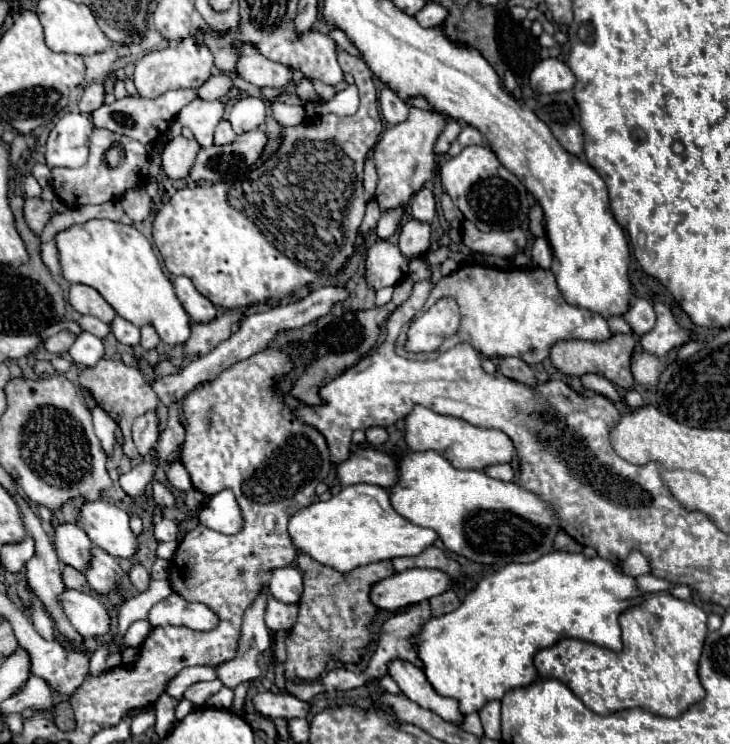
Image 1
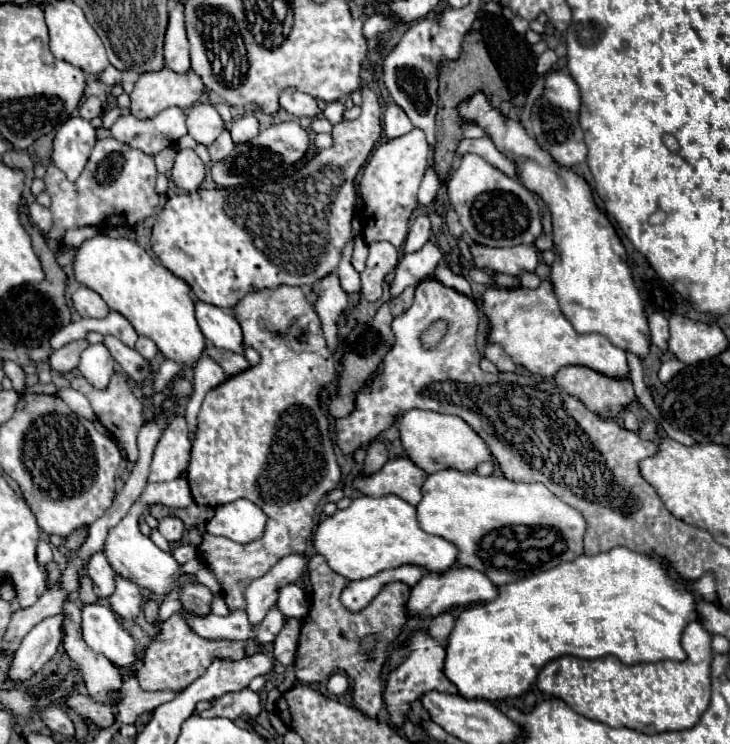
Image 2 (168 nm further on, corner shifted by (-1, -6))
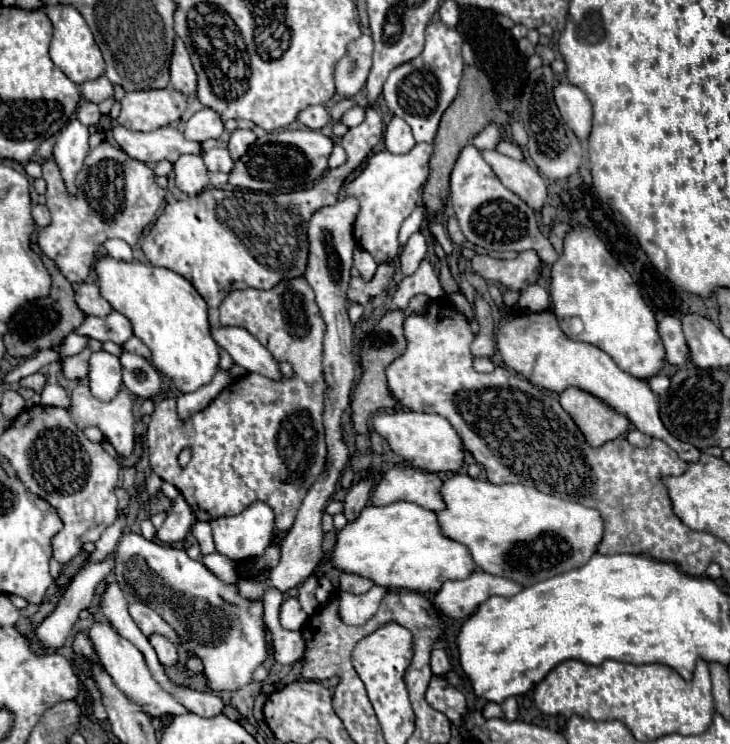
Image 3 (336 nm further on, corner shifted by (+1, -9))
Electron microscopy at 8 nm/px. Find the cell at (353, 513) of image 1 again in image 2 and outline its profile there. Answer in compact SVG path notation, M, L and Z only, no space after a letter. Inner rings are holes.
M396 495L358 497L348 509L326 517L314 533L314 549L326 557L328 565L352 581L372 577L400 565L418 565L430 575L444 575L458 559L458 549L450 541L420 529L416 507Z

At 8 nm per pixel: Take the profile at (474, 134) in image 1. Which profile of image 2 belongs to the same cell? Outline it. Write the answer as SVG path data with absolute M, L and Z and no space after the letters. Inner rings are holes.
M462 139L462 143L456 149L458 153L476 153L482 159L486 159L492 167L500 169L508 177L516 177L516 163L508 159L504 153L496 149L496 145L490 139Z

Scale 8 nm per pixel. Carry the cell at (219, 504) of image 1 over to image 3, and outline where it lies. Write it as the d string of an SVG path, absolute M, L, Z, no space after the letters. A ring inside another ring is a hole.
M254 502L236 516L222 516L222 518L216 518L216 520L210 520L210 526L212 526L216 552L240 562L240 560L260 556L266 550L266 546L272 542L272 536L274 536L274 512L272 512L272 508L268 504Z

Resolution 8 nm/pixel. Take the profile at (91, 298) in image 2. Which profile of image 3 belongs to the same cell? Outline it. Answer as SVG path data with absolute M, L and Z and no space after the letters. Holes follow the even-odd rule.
M80 284L76 290L76 304L86 316L108 316L112 306L100 296L96 284Z

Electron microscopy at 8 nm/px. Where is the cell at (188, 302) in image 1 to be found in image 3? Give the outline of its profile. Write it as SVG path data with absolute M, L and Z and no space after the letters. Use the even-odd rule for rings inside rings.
M212 326L210 328L210 336L246 372L258 372L258 374L270 376L274 380L282 378L282 374L278 370L278 362L244 328L236 328L236 326Z

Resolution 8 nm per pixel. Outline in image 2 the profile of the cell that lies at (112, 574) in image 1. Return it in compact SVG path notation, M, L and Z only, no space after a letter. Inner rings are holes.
M116 575L116 593L108 597L108 603L122 619L136 619L142 609L144 597L136 583Z

